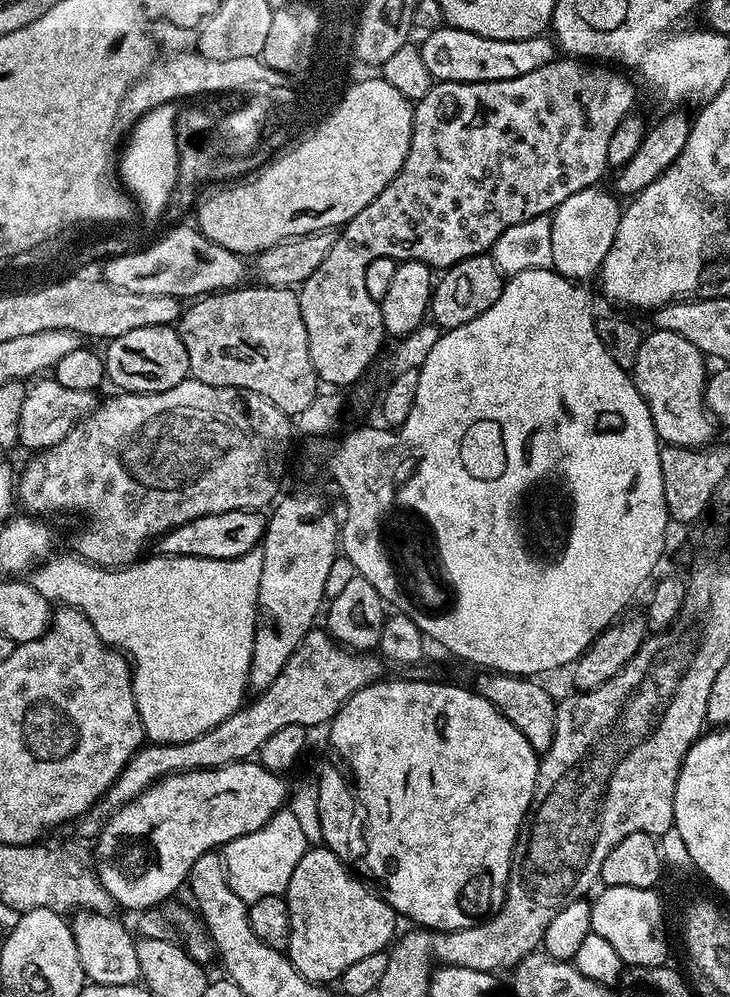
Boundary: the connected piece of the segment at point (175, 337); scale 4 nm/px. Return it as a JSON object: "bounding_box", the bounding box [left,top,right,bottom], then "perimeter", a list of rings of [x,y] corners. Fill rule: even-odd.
{"bounding_box":[103,326,189,393],"perimeter":[[[142,326],[118,338],[107,341],[103,349],[104,370],[109,381],[117,384],[121,393],[161,392],[177,388],[189,379],[186,346],[182,346],[179,331],[172,326]]]}

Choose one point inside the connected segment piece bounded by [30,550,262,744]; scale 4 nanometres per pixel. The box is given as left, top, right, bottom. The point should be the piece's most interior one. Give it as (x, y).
(187, 625)

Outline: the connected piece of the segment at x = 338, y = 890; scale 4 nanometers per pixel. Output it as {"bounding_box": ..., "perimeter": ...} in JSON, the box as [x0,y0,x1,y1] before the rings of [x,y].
{"bounding_box":[286,846,398,981],"perimeter":[[[323,846],[309,847],[301,861],[294,867],[286,899],[290,910],[290,942],[286,955],[307,980],[339,981],[342,970],[347,970],[354,962],[359,962],[370,954],[385,951],[397,935],[398,914],[395,910],[365,881],[353,875],[347,864],[340,861],[329,848]]]}

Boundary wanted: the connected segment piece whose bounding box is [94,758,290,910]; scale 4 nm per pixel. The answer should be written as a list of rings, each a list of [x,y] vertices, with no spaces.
[[[252,758],[237,764],[163,776],[104,821],[100,835],[94,840],[96,877],[117,905],[135,910],[155,909],[160,906],[156,904],[170,899],[179,888],[185,887],[194,862],[198,862],[202,854],[258,830],[285,807],[290,788],[280,780],[283,780],[281,773],[266,770]]]

